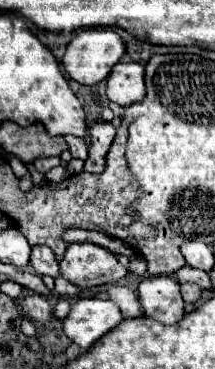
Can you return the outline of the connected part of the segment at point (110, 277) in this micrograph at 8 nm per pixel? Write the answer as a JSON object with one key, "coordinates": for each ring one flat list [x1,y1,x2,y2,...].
{"coordinates":[[71,243,59,265,61,275,81,289,115,283,127,275,117,257,95,243]]}

